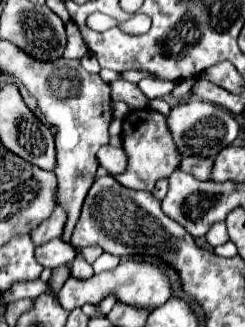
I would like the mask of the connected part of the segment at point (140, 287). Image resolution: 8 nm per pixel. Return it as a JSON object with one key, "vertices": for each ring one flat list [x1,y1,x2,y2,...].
{"vertices":[[122,261,120,267,116,267,114,271,106,271,100,275,94,275,90,279,74,279,68,277,66,283,62,285,62,289,58,291,56,299,62,303,62,307,66,311,72,311,74,307,82,307,86,303,100,303,106,295,114,293,118,297,118,301,128,303,128,305,148,305,148,307,160,307,164,305,170,295,172,295,172,283,168,279,168,275,158,267,152,265,150,261]]}

